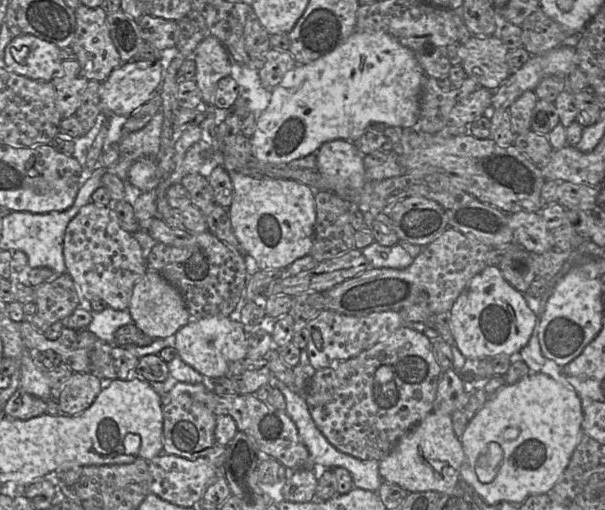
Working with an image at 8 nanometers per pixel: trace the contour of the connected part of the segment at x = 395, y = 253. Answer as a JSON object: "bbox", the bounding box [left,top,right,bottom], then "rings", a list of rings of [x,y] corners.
{"bbox":[361,241,413,269],"rings":[[[374,241],[361,251],[375,268],[405,269],[413,262],[413,257],[399,242],[393,246],[382,246]]]}

